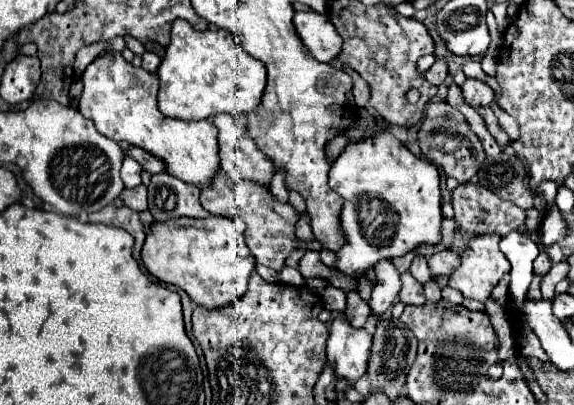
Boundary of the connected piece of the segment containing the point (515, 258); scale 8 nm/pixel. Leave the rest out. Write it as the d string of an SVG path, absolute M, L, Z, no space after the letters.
M511 231L501 239L501 251L511 263L511 283L509 283L509 305L517 311L523 311L525 295L533 281L533 261L539 255L537 243L529 233Z

